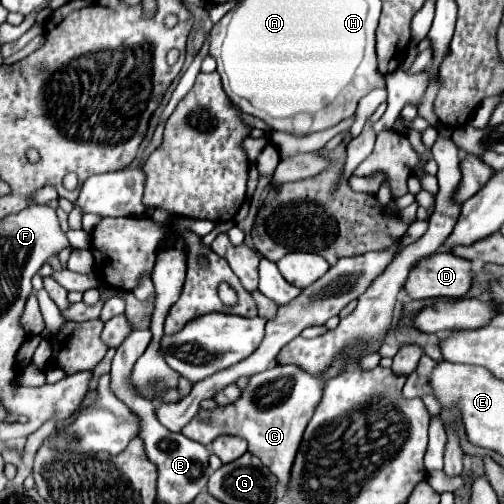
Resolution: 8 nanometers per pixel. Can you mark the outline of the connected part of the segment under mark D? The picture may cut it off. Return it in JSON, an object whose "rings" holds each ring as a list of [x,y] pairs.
{"rings":[[[432,254],[404,284],[410,298],[462,298],[472,286],[472,262],[456,254]]]}

